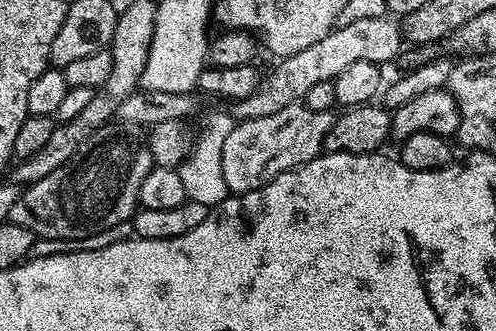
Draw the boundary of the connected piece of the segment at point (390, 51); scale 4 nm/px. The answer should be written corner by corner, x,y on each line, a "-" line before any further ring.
392,16
357,20
354,24
337,26
329,34
322,36
318,44
310,44
310,48
302,48
302,52
294,52
289,58
279,59
268,78
266,74
256,90
250,92
250,96
231,103
230,114
236,122
258,120
258,116
274,116
274,112
282,112
282,108
303,103
314,84
331,82
349,64
355,64
357,60
370,60
377,64
395,63
405,46
406,39
401,23

